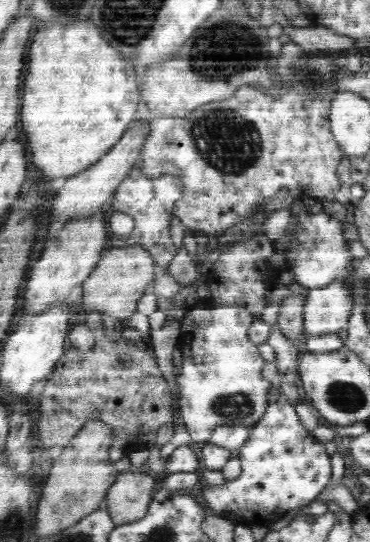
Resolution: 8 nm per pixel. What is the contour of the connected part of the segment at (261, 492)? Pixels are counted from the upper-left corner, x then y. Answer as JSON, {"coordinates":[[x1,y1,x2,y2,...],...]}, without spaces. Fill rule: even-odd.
{"coordinates":[[272,387,269,395,270,405,264,417,255,425,254,431,245,446,239,449,239,460,243,469,241,475,233,481,226,480,224,484,203,486,203,500,212,513,221,514,235,523,235,526,265,525,265,519,270,515,287,512,301,505,309,505,315,497,325,489,331,481,331,459,324,445,300,422,295,407,282,395,280,390]]}

